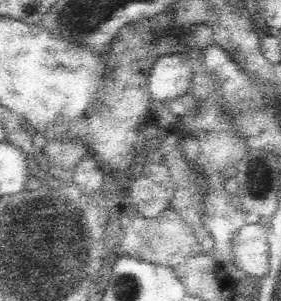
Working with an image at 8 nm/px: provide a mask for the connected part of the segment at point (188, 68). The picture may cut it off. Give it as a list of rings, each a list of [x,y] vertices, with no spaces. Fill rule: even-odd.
[[[186,53],[161,54],[149,74],[148,92],[153,101],[165,105],[173,98],[185,96],[191,88],[193,68]]]

